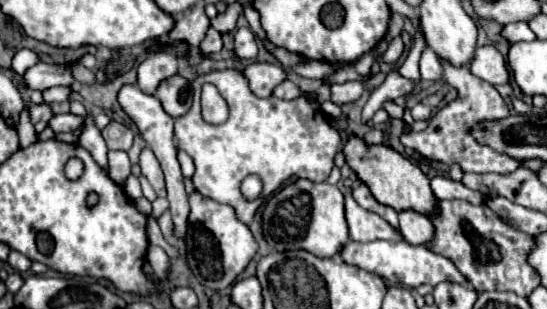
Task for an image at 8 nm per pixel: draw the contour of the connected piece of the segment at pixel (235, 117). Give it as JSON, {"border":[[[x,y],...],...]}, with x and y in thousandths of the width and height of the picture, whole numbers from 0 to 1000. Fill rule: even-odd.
{"border":[[[391,227],[366,239],[355,259],[355,337],[344,369],[322,382],[318,447],[322,472],[336,485],[358,531],[351,576],[358,615],[373,641],[428,667],[446,725],[457,725],[479,647],[534,570],[592,589],[611,544],[611,505],[625,472],[618,414],[607,408],[581,324],[556,304],[537,324],[512,324],[505,311],[472,317],[457,291],[453,252],[439,227]],[[373,265],[388,265],[420,350],[420,375],[406,401],[380,401],[366,369],[366,285]],[[453,563],[472,563],[483,589],[479,634],[461,654],[446,647],[439,628],[439,589]]]}

